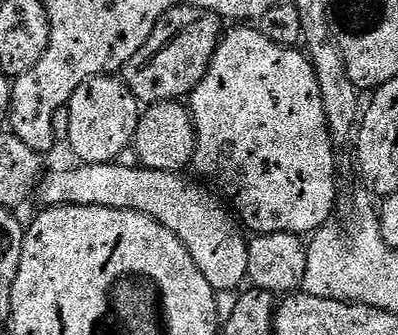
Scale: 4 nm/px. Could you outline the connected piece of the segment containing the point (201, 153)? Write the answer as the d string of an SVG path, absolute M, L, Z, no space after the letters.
M236 26L233 28L236 28L233 32L225 31L223 33L221 42L216 47L214 58L208 67L208 72L202 78L199 86L193 90L190 97L192 124L196 127L196 152L192 155L192 164L197 172L195 175L201 181L211 185L231 205L239 223L249 233L295 232L297 234L311 234L316 229L323 228L325 224L333 219L332 211L336 208L337 149L332 143L332 135L326 122L326 110L322 106L322 94L318 90L318 78L314 74L311 62L308 61L307 55L303 51L297 50L295 47L276 45L270 38L266 38L260 32L259 27L256 26Z

